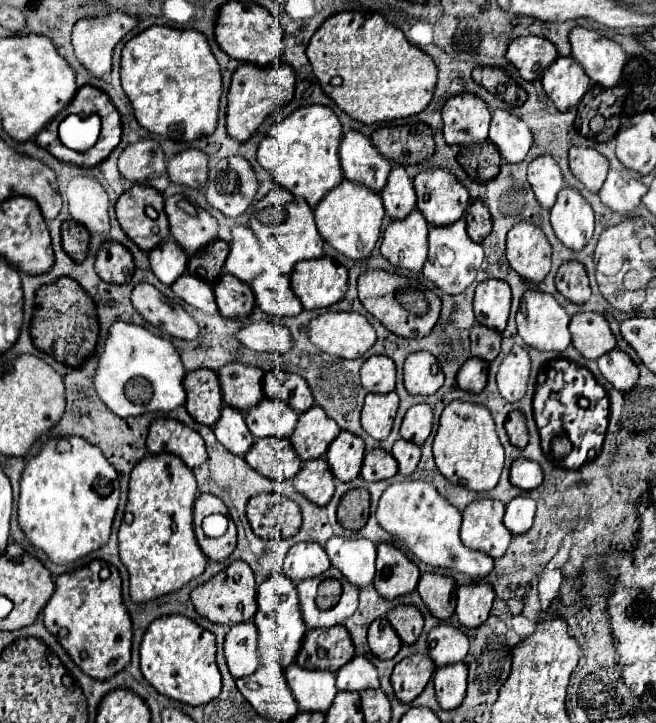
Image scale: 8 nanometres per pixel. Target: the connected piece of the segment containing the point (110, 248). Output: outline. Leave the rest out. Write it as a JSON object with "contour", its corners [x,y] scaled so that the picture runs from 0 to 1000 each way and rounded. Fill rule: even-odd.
{"contour":[[[172,331],[157,333],[157,339],[148,347],[148,361],[145,361],[145,372],[154,380],[154,386],[160,386],[163,391],[188,394],[200,386],[203,369],[206,369],[203,355],[194,342],[188,342],[184,336]]]}

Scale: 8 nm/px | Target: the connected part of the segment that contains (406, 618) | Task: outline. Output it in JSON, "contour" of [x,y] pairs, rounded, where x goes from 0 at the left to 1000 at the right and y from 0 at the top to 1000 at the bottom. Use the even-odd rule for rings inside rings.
{"contour":[[[605,837],[590,848],[590,859],[605,870],[614,889],[633,889],[645,870],[645,851],[633,837]]]}

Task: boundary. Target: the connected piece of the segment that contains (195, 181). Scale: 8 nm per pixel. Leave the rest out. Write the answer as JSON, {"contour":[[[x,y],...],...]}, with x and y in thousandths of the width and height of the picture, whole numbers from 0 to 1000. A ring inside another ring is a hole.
{"contour":[[[282,206],[258,220],[258,225],[255,225],[258,248],[264,253],[285,256],[294,261],[309,259],[316,250],[316,239],[319,239],[316,225],[319,225],[319,217],[313,209]]]}

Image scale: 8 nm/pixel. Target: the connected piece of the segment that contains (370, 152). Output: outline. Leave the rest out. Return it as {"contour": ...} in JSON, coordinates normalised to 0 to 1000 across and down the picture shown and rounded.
{"contour":[[[532,178],[520,192],[517,217],[526,248],[553,253],[575,267],[587,259],[599,225],[572,206],[559,187]]]}

